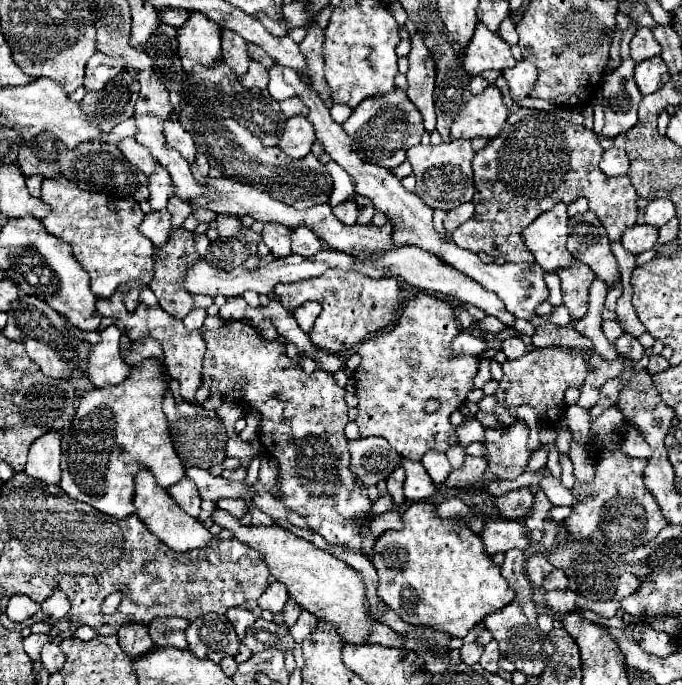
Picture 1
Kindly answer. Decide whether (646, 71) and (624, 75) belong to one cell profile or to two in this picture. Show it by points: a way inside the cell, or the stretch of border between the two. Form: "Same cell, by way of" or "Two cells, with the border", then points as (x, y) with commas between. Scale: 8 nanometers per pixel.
Two cells, with the border (637, 64), (635, 66), (634, 71), (634, 79), (636, 85), (638, 85), (640, 93), (642, 93), (643, 96)

